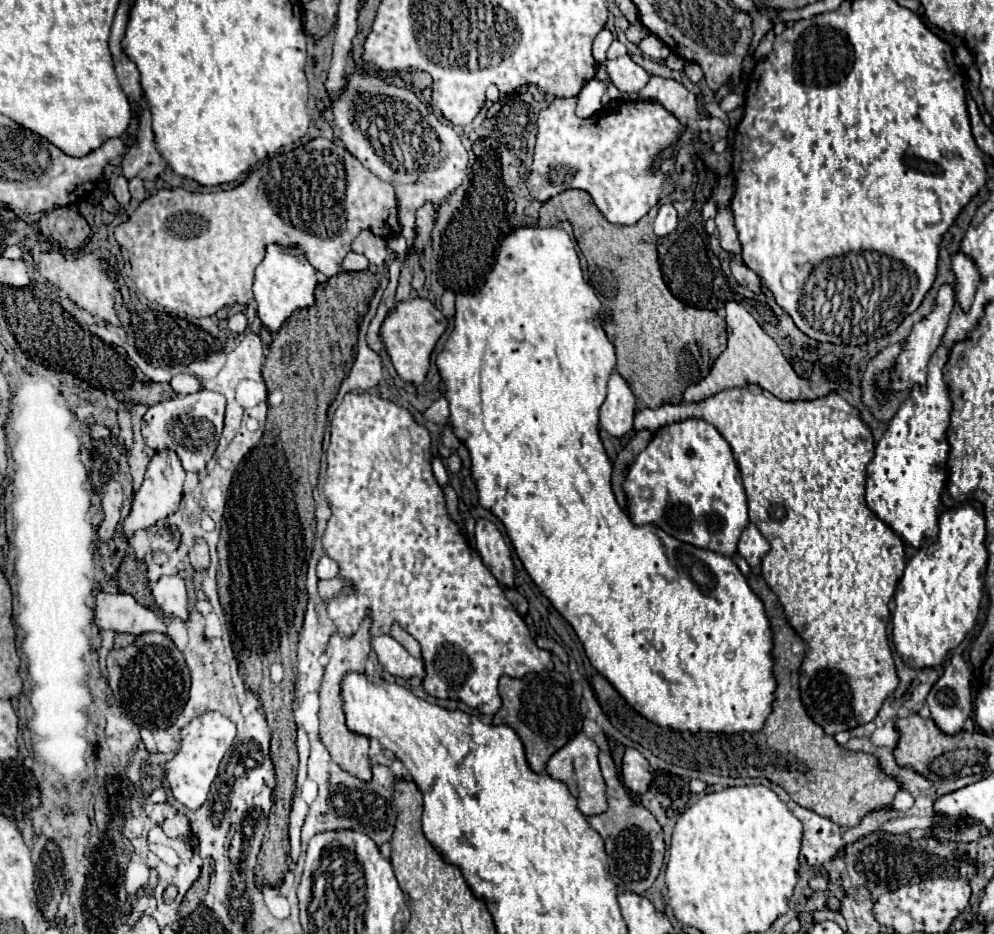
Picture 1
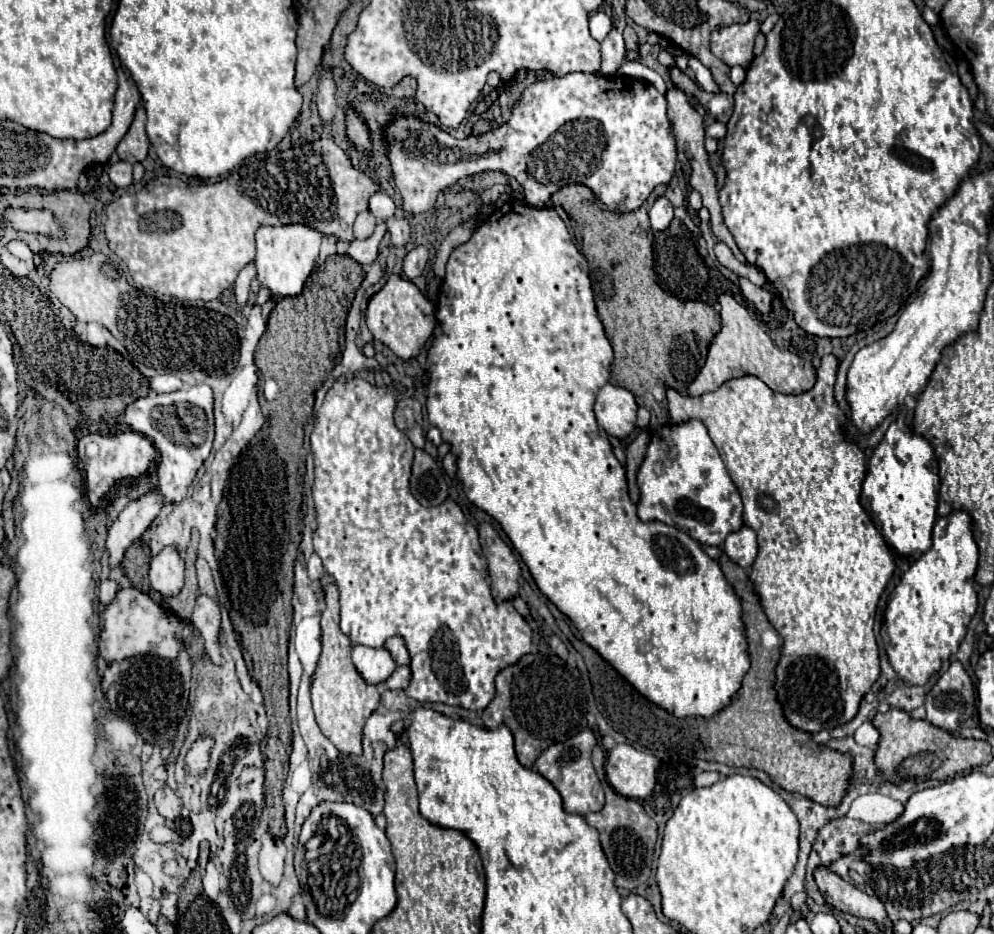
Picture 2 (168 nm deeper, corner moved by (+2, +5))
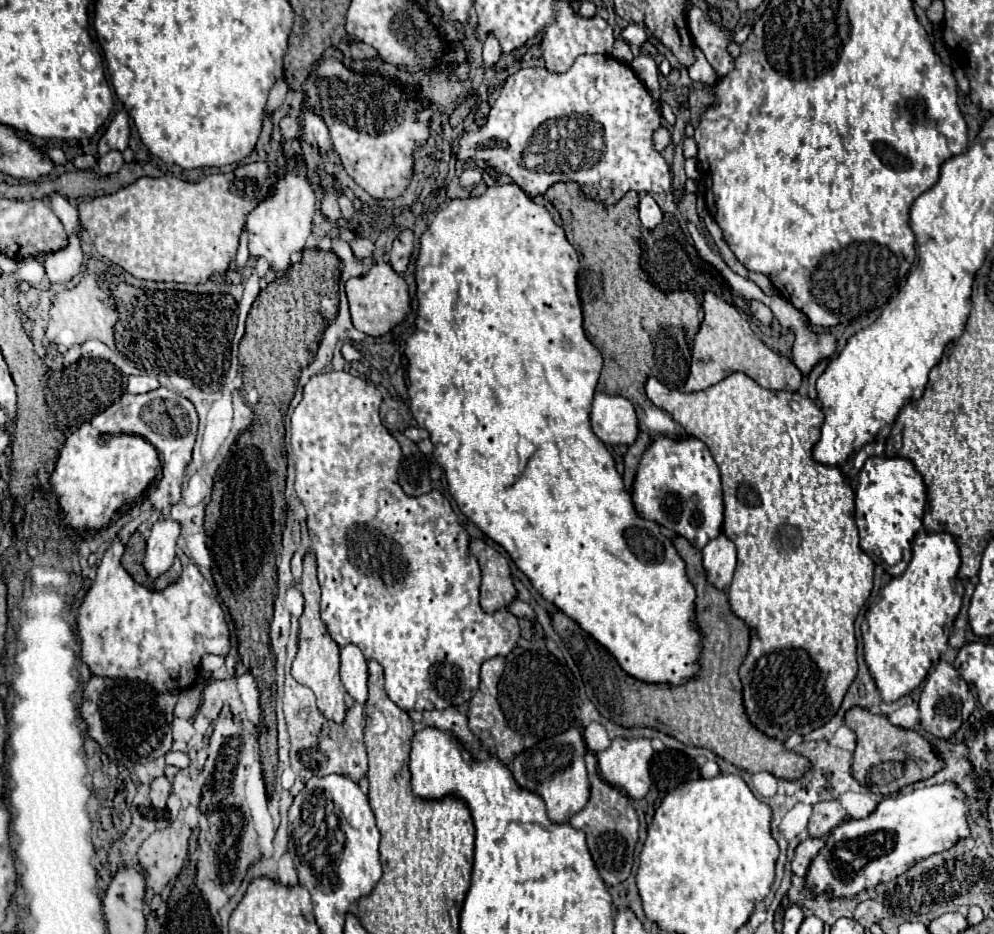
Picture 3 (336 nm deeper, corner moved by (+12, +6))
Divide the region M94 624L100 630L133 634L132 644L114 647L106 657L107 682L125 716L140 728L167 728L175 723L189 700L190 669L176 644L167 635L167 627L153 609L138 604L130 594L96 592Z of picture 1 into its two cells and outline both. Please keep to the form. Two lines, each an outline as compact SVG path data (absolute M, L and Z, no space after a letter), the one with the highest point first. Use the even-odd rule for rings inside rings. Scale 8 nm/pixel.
M96 592L94 624L100 630L139 635L145 632L167 633L167 627L153 609L138 604L130 594Z
M167 633L135 635L132 644L114 647L106 657L107 682L125 716L140 728L167 728L175 723L189 700L190 669Z

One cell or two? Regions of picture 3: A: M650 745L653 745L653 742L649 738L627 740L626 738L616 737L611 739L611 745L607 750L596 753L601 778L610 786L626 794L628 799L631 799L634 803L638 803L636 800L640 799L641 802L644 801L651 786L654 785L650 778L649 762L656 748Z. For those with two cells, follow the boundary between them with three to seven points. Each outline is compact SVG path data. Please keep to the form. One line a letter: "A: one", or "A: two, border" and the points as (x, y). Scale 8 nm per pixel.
A: one

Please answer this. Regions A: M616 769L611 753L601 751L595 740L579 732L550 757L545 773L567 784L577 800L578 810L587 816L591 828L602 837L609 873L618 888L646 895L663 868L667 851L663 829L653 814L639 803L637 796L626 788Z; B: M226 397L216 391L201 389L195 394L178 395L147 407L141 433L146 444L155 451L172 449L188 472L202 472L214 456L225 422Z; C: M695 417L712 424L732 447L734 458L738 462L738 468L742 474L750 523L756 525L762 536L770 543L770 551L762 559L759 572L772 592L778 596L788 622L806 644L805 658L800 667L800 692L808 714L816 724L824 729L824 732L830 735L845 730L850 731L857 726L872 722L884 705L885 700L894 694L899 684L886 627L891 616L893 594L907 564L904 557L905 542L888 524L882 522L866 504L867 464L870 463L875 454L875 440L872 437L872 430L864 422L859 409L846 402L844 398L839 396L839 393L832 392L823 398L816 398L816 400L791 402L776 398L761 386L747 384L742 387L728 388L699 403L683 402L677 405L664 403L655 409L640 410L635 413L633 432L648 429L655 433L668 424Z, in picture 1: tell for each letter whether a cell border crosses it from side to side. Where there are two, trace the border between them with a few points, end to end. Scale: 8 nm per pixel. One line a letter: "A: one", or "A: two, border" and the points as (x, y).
A: two, border (600, 750), (597, 759), (604, 781), (607, 807), (601, 813), (587, 817)
B: one
C: one

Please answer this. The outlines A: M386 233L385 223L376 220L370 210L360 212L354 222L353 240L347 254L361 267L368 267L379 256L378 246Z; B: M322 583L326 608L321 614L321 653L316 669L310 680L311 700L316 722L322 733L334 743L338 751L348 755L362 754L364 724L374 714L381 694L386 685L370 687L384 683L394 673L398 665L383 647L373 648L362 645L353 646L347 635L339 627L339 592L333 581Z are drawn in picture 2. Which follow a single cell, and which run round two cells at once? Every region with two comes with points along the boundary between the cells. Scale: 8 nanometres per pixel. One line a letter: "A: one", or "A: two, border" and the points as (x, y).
A: two, border (378, 221), (370, 236), (353, 238)
B: two, border (353, 646), (350, 654), (351, 662), (359, 676), (369, 685)

